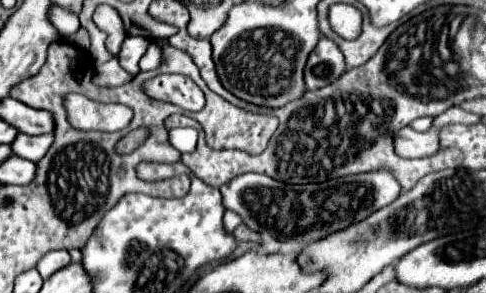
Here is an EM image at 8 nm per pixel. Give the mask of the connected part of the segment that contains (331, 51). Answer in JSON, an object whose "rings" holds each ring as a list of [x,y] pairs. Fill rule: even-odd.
{"rings":[[[321,39],[319,45],[309,55],[307,67],[305,67],[305,83],[307,89],[321,89],[325,85],[331,85],[335,79],[339,79],[347,71],[343,53],[331,39]]]}

